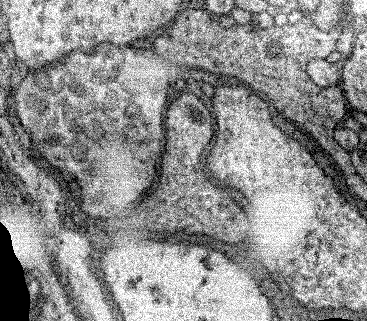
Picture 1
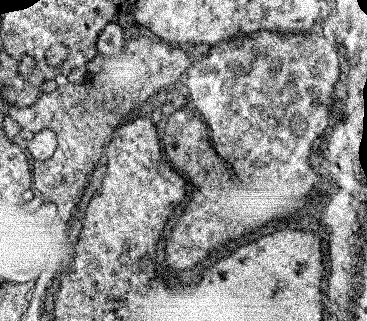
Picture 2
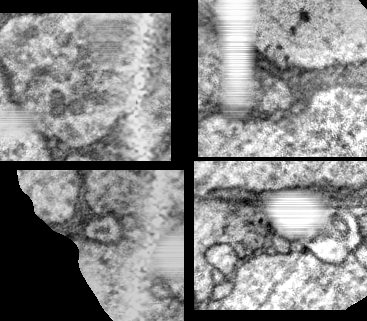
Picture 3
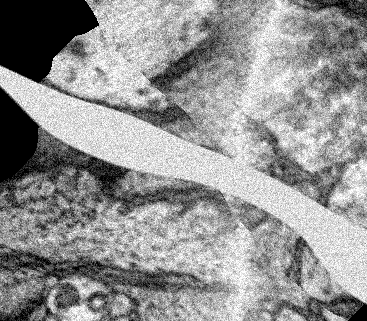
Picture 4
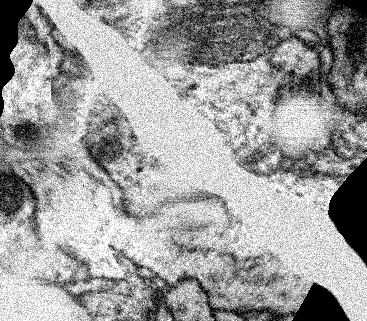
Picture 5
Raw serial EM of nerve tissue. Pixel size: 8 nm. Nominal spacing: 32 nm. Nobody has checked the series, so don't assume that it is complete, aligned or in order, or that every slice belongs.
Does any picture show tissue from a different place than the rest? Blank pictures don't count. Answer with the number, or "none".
5

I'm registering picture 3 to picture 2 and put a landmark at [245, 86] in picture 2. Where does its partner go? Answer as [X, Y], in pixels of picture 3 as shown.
[71, 92]

